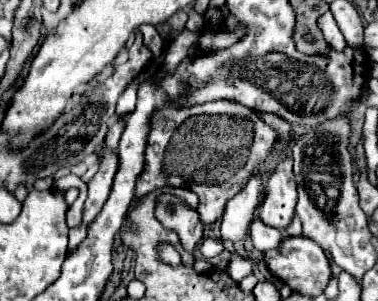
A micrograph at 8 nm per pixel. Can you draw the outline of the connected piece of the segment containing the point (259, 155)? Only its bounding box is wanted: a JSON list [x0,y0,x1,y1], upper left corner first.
[135,102,279,224]

